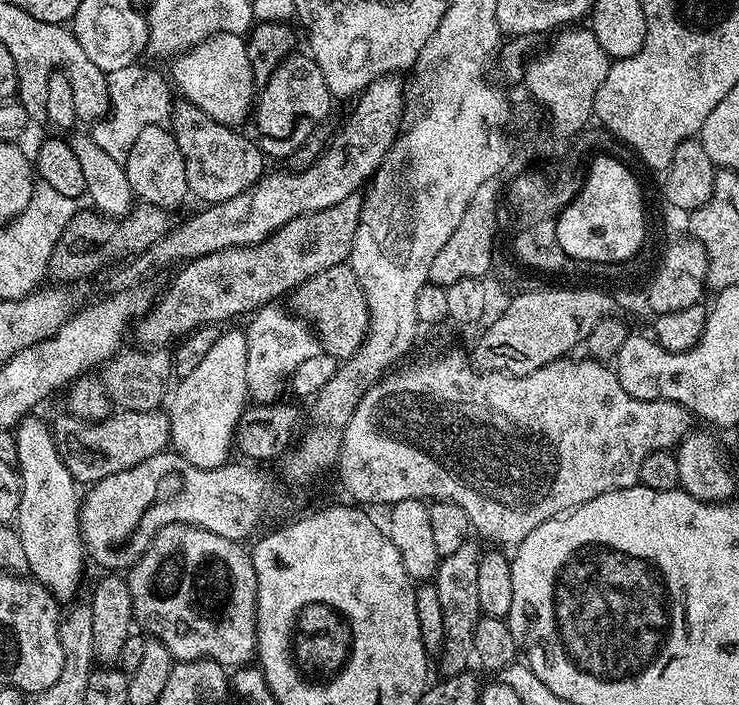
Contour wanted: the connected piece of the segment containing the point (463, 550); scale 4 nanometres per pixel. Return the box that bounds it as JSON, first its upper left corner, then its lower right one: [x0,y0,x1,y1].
[434,542,482,676]

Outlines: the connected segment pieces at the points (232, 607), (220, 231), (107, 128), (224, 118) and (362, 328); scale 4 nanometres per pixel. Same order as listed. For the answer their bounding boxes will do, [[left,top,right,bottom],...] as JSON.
[[126,524,256,670],[108,74,406,292],[90,62,174,161],[171,32,258,126],[291,262,368,361]]

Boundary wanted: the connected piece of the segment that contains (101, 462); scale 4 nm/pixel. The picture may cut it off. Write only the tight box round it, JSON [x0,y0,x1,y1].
[50,410,171,486]

